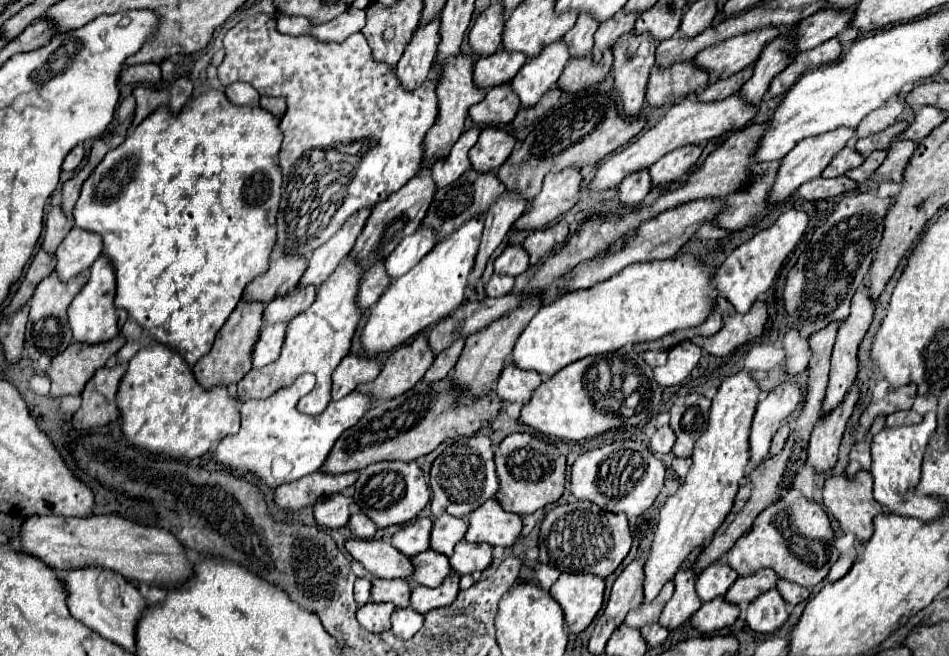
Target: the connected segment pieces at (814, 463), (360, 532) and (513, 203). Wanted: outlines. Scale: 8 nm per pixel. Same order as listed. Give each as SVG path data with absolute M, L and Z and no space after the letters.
M857 386L851 388L851 392L845 396L845 400L825 418L821 420L811 434L809 440L809 450L807 450L807 464L817 472L825 474L833 470L837 464L837 454L839 454L839 444L847 426L847 420L853 412L853 406L859 398Z
M357 512L357 514L353 514L351 520L349 520L349 530L353 532L355 538L363 538L363 540L367 540L367 538L373 538L373 536L375 536L377 526L375 526L365 514Z
M503 192L497 198L497 202L489 208L489 212L485 216L485 228L483 228L481 244L477 250L475 266L473 266L473 272L469 274L469 286L471 288L475 288L475 284L479 282L491 254L501 246L507 230L523 214L525 206L527 206L527 200L523 200L521 196L517 196L513 192Z

